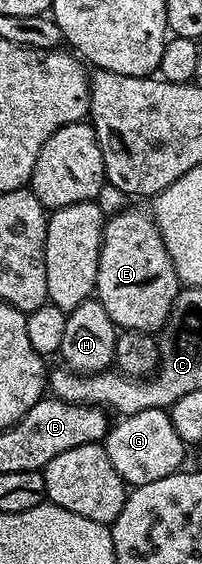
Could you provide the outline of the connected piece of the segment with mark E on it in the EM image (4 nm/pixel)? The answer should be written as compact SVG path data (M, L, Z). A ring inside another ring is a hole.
M127 206L105 221L94 290L97 300L102 303L104 310L108 310L108 318L112 318L119 329L154 334L166 325L174 299L180 291L180 281L164 246L164 238L160 238L153 215L147 209L145 212L142 208Z

